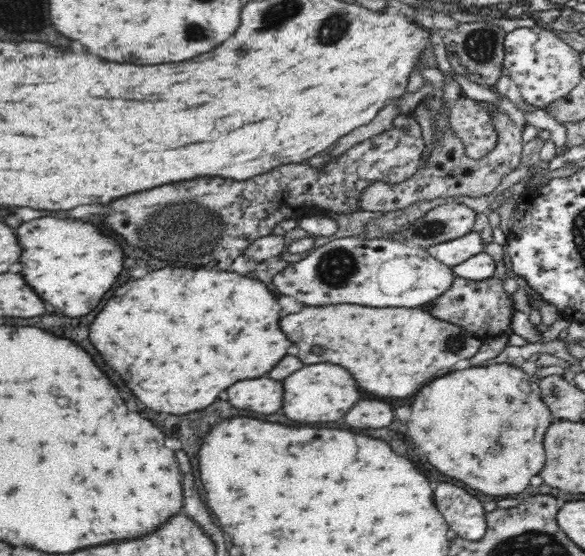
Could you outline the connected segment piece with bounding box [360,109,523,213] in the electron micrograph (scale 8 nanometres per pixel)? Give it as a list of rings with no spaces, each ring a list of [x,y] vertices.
[[[498,109],[493,114],[493,124],[499,134],[499,140],[494,150],[490,151],[488,156],[482,159],[472,159],[466,155],[464,143],[460,138],[452,133],[450,123],[446,124],[446,130],[442,137],[435,137],[434,148],[426,160],[417,168],[418,172],[404,183],[389,187],[384,182],[372,182],[366,186],[362,192],[360,200],[360,209],[370,212],[391,212],[401,210],[411,204],[432,201],[434,199],[449,199],[454,196],[469,196],[470,198],[479,198],[479,196],[490,195],[502,179],[518,168],[522,158],[522,130],[510,119],[503,109]]]

